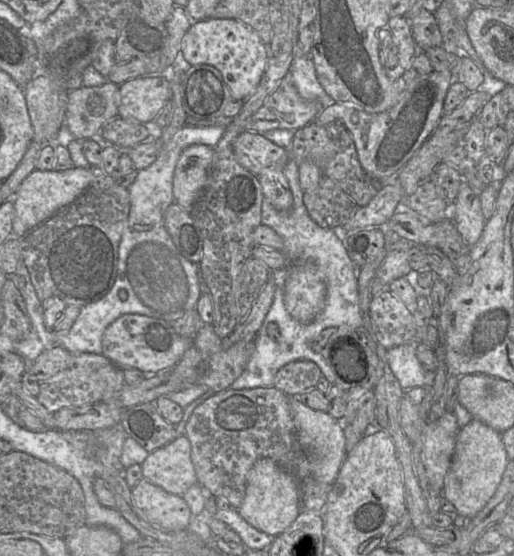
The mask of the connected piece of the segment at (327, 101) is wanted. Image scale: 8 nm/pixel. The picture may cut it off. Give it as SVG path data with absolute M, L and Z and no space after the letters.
M299 42L293 47L293 55L289 76L299 95L306 100L317 102L322 108L334 104L335 101L318 82L313 61L302 52Z

